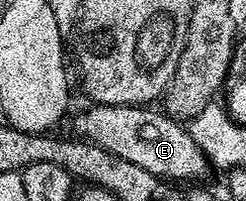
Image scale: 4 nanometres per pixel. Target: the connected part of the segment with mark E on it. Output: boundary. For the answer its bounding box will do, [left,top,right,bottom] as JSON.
[74,104,209,182]

